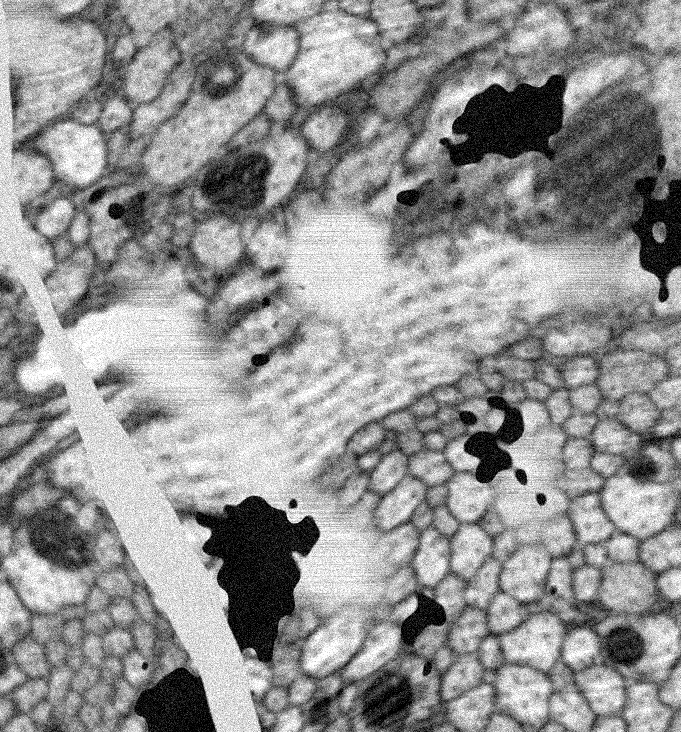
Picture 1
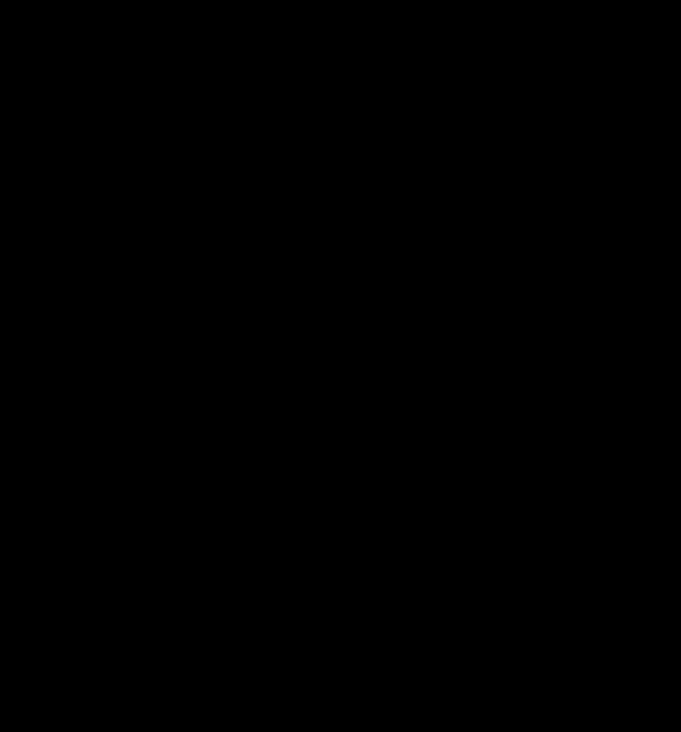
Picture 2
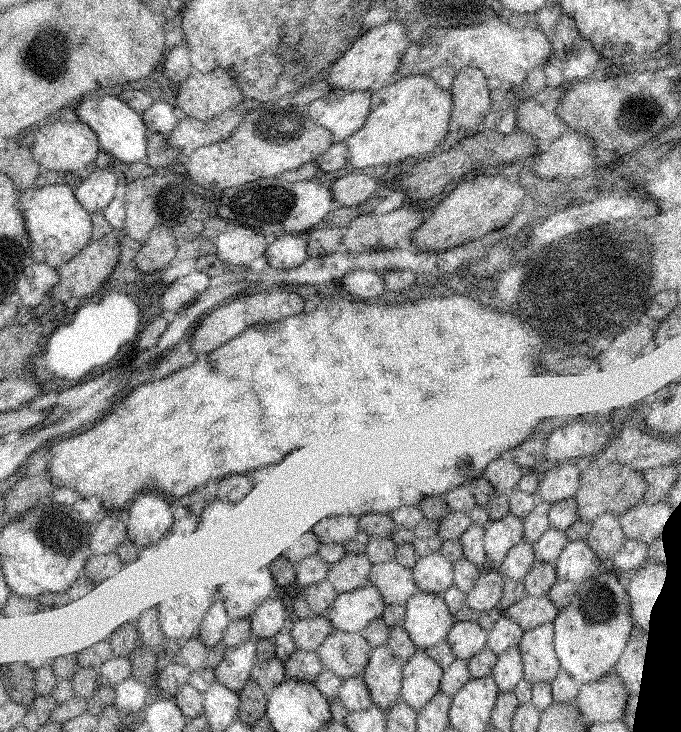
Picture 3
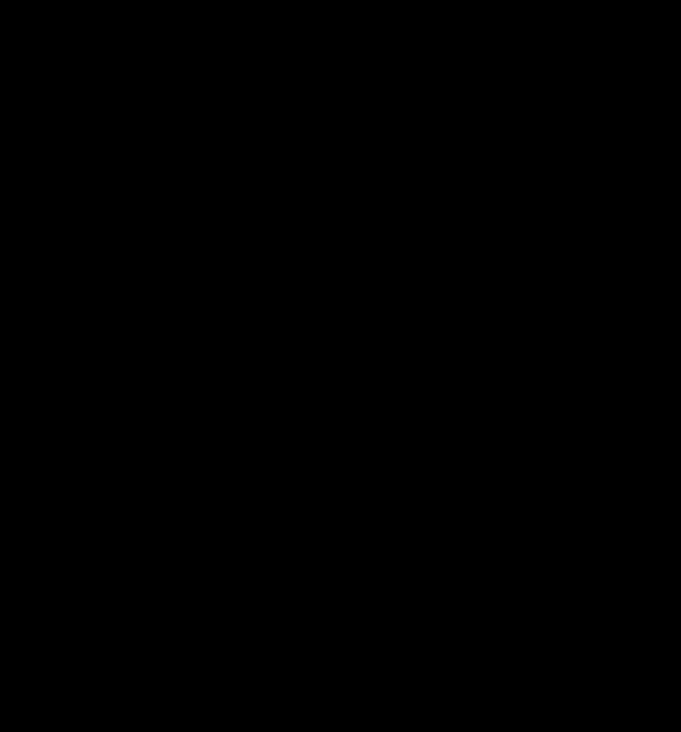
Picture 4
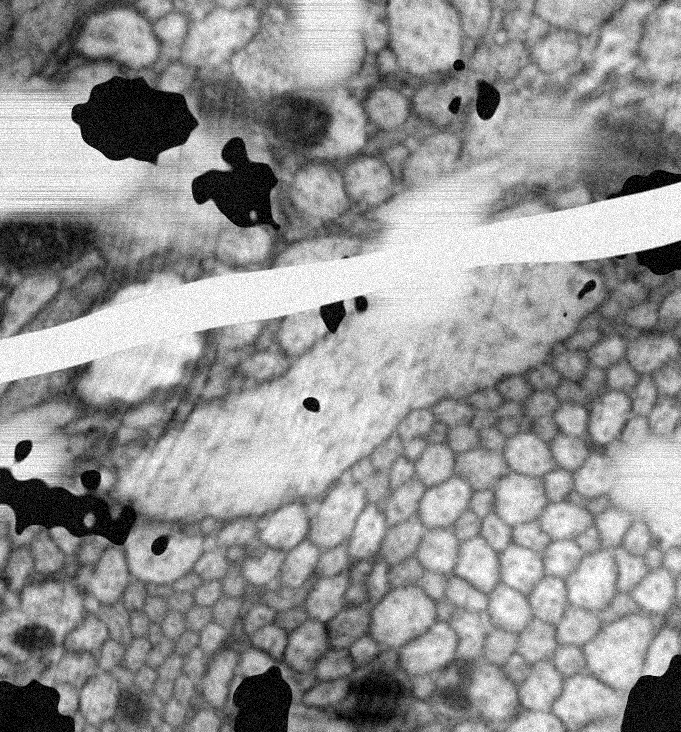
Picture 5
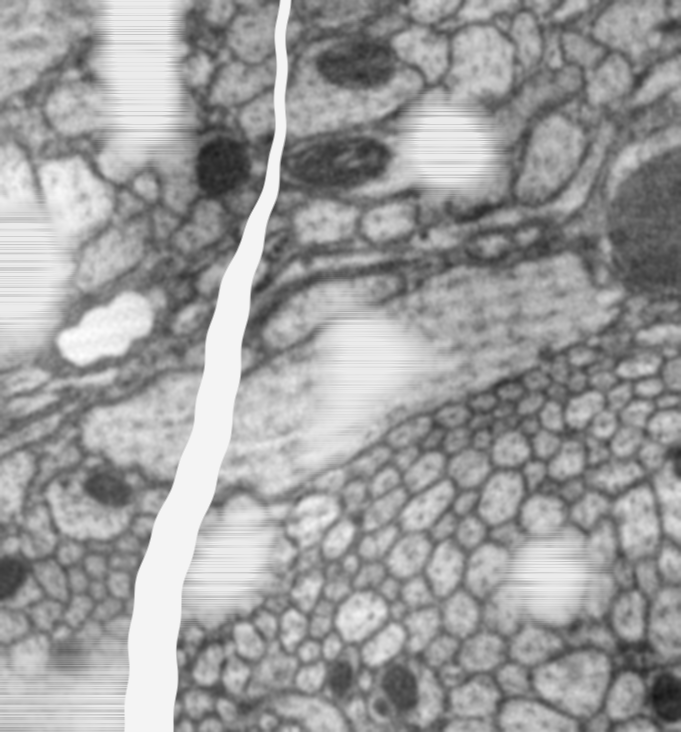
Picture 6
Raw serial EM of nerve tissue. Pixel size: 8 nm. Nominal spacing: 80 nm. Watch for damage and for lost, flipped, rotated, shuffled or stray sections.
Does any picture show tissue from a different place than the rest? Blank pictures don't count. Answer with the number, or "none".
none

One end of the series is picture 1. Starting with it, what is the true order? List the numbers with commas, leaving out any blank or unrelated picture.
1, 3, 6, 5

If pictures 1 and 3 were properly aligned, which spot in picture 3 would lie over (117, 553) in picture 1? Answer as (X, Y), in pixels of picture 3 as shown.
(115, 536)

